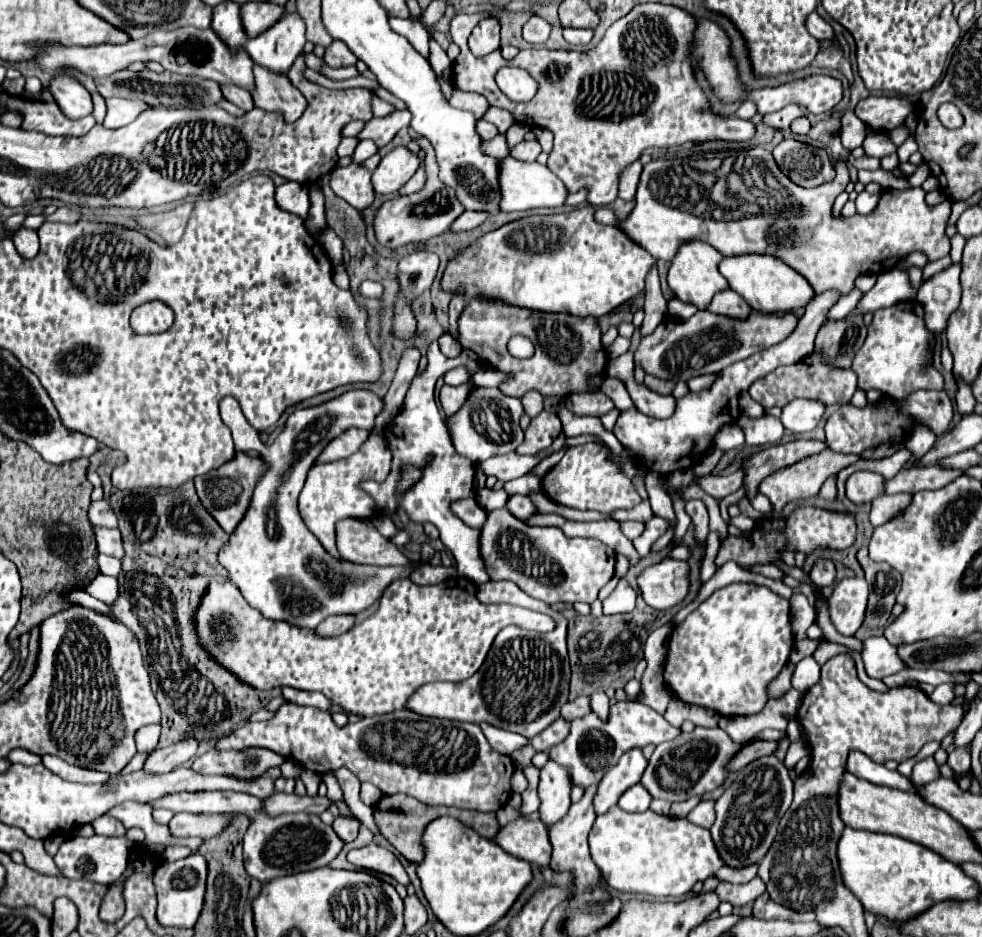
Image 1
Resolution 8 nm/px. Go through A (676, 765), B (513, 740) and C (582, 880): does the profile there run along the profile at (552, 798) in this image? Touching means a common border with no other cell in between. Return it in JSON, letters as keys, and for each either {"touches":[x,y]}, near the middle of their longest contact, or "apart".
{"A":"apart","B":"apart","C":{"touches":[563,816]}}

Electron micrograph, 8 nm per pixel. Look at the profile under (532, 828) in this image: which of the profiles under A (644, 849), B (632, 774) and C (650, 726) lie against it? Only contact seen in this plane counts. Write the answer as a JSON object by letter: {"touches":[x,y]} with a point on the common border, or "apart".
{"A":"apart","B":"apart","C":"apart"}

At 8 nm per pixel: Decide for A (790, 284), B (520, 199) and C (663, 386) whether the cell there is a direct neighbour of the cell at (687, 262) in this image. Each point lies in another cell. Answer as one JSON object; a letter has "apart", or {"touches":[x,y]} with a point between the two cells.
{"A":{"touches":[722,274]},"B":"apart","C":"apart"}

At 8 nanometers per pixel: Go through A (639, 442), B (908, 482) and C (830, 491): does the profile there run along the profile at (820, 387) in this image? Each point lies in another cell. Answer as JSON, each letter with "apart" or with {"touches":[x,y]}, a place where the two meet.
{"A":{"touches":[780,366]},"B":"apart","C":"apart"}

